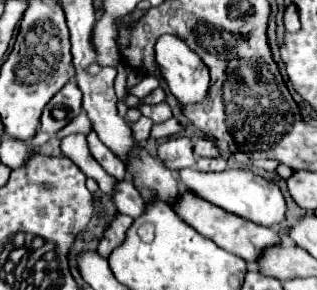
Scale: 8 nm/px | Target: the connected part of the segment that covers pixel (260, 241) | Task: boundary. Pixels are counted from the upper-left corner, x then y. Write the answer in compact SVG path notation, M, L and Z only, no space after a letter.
M185 193L185 197L181 197L181 205L177 205L175 211L179 213L179 217L183 217L185 223L189 223L201 235L213 239L225 251L245 259L249 265L257 265L265 249L281 245L281 237L269 227L257 225L253 221L245 221L243 217L237 217L233 213L225 213L225 209L217 209L217 205L209 205L209 201L201 201L201 197L193 197L193 193Z

